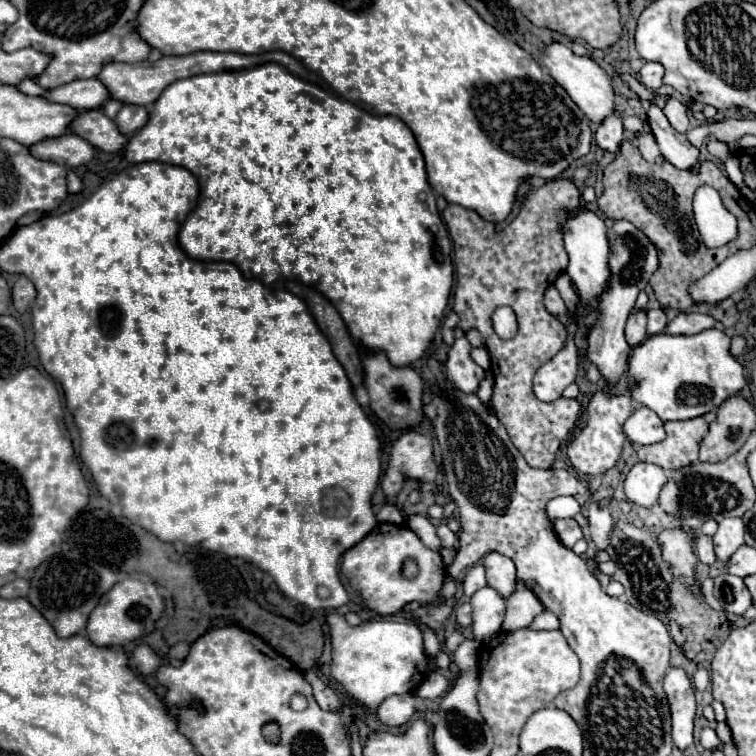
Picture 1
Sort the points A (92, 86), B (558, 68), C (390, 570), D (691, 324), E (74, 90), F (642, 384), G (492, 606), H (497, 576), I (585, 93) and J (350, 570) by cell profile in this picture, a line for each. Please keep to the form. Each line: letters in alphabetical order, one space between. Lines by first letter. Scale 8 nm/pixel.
A E
B I
C J
D
F
G
H

